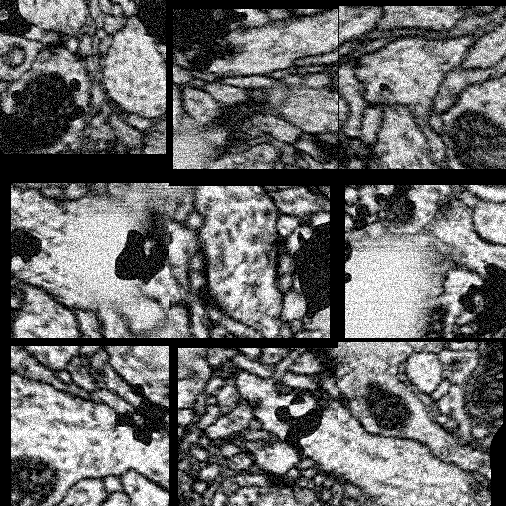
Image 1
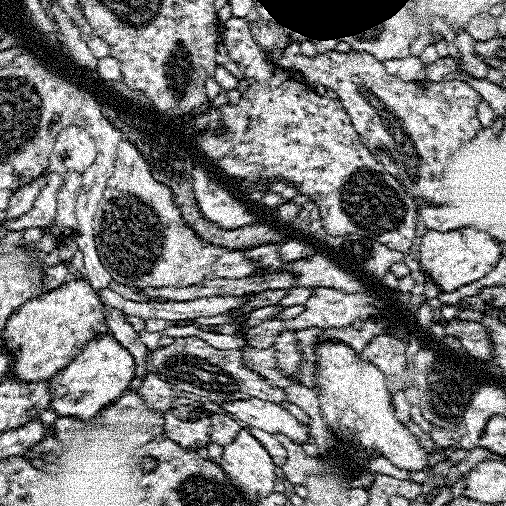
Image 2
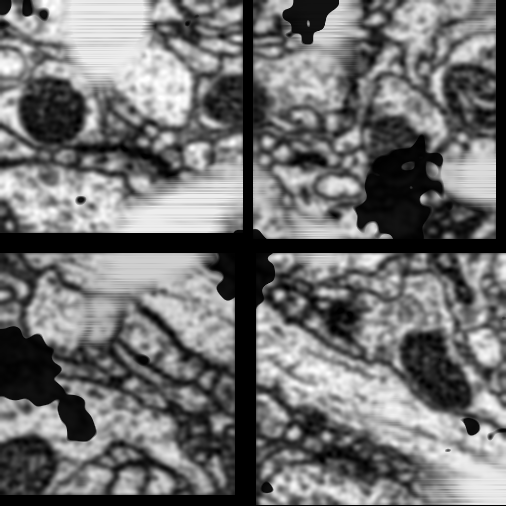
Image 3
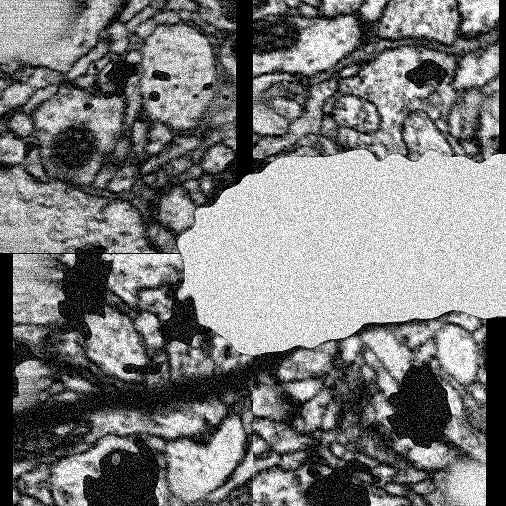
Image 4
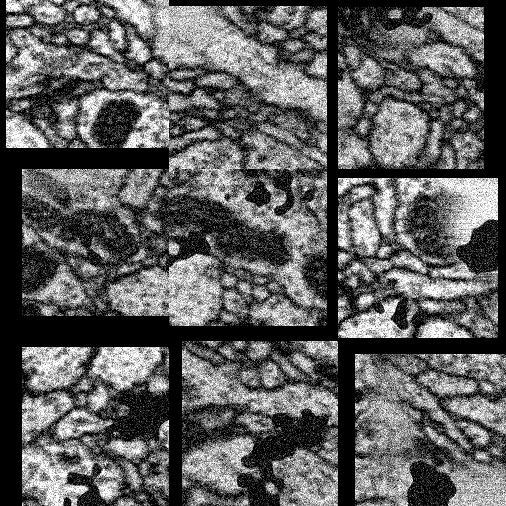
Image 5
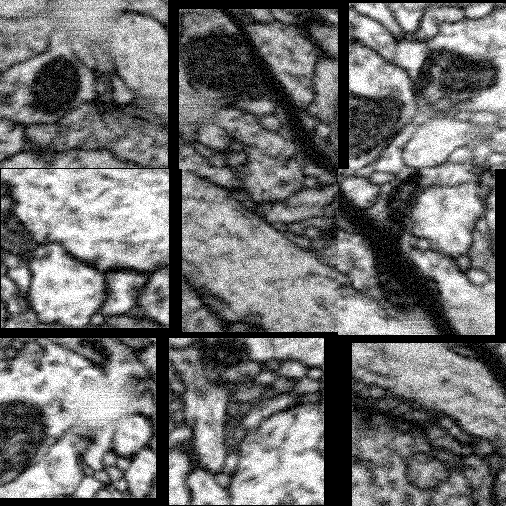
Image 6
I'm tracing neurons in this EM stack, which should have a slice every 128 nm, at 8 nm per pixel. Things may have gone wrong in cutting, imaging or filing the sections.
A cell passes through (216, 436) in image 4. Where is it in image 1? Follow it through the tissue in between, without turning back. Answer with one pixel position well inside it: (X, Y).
(148, 505)

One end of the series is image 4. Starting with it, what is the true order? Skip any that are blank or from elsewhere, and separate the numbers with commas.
4, 1, 3, 6, 5, 2

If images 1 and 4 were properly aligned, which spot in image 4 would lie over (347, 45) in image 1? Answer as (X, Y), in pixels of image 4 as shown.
(374, 46)

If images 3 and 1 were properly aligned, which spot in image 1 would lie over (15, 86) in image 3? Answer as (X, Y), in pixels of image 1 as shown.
(15, 78)

